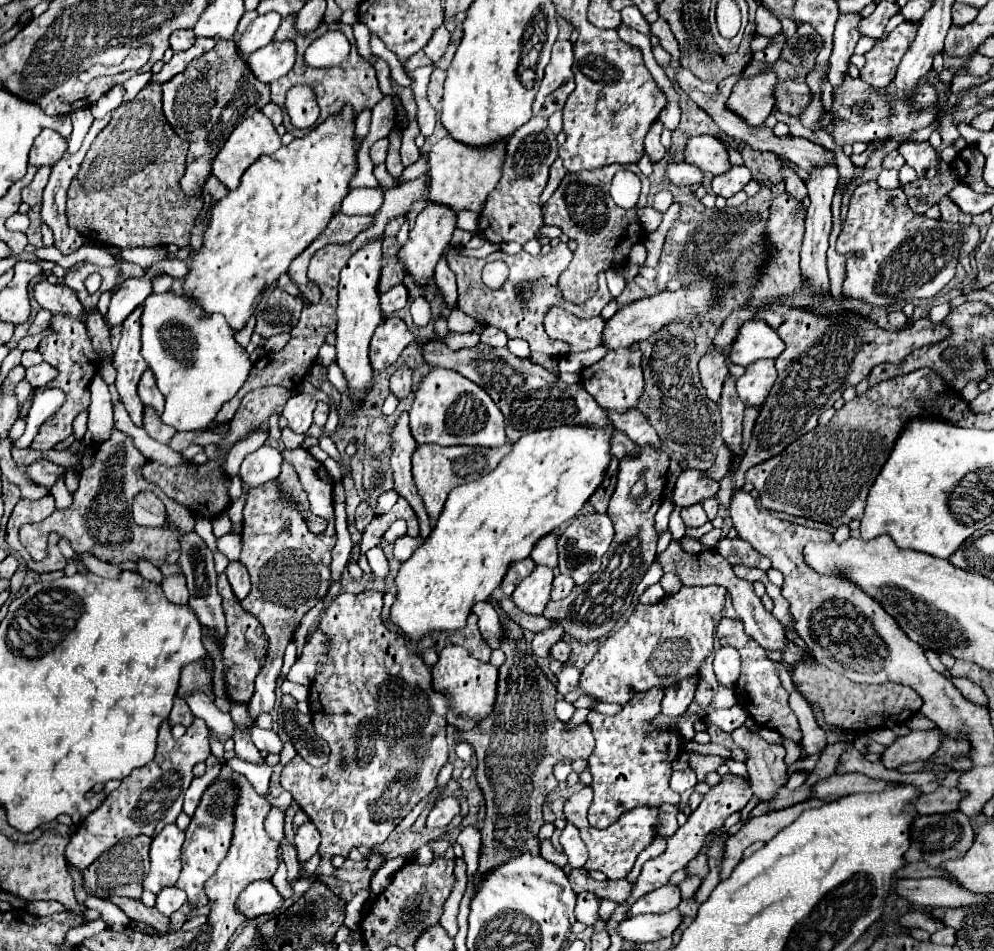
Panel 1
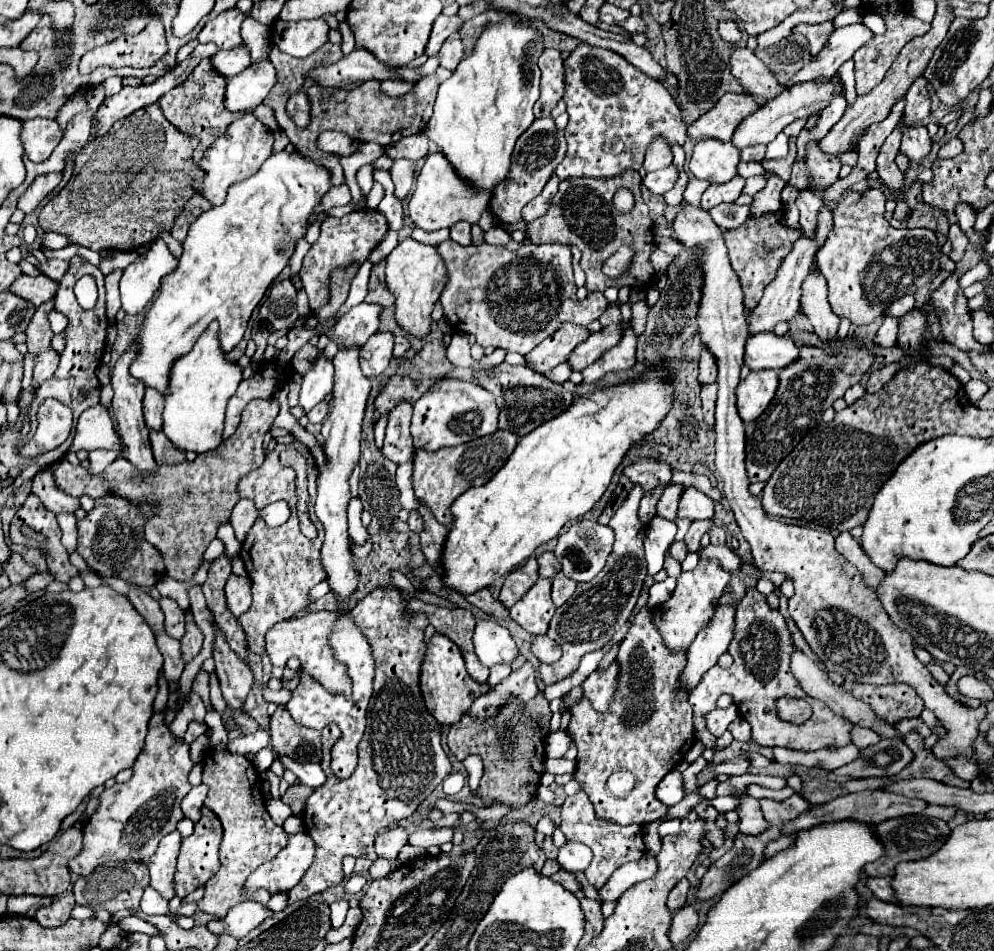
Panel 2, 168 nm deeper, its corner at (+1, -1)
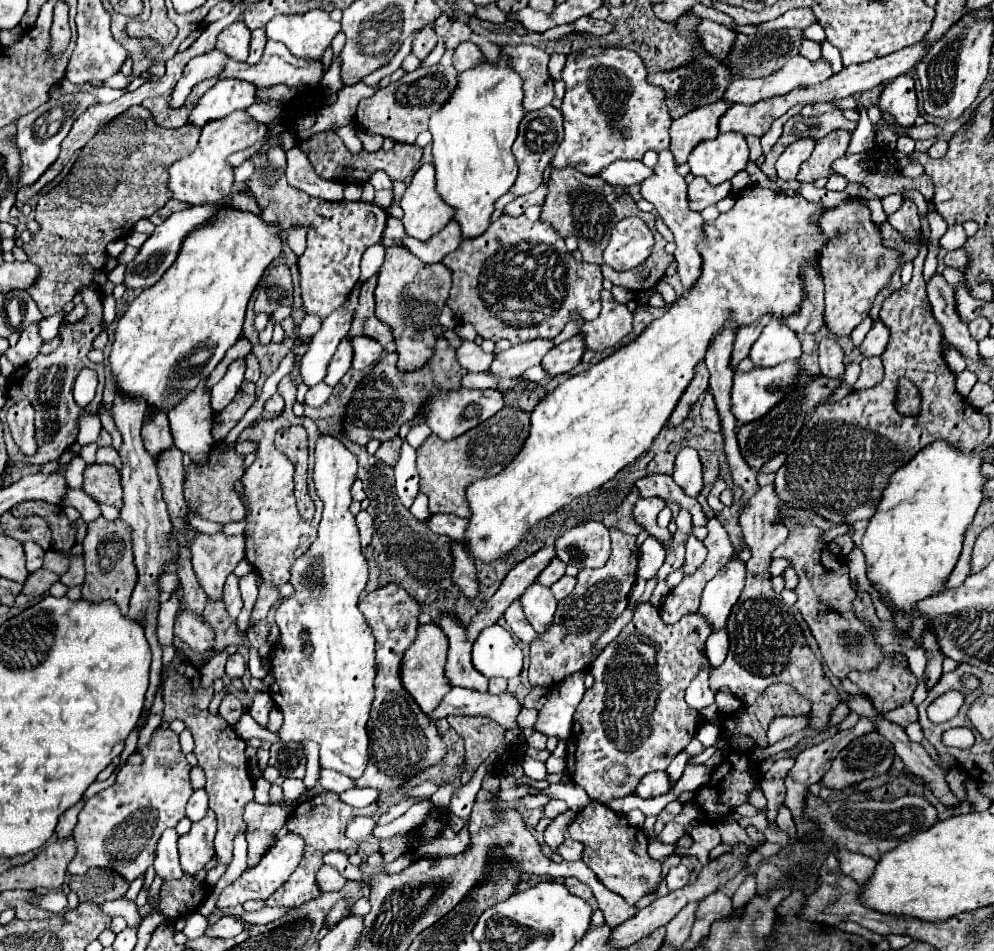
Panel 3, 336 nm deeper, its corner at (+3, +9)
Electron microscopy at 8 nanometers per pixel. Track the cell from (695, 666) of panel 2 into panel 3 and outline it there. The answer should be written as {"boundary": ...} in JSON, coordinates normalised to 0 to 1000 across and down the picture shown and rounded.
{"boundary":[[[740,586],[712,611],[704,630],[704,647],[714,655],[716,664],[730,661],[734,640],[740,636],[748,617],[748,592]]]}

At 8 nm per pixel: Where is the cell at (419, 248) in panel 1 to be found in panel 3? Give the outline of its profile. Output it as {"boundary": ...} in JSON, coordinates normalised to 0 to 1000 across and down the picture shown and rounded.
{"boundary":[[[394,258],[388,262],[388,274],[380,285],[378,302],[378,333],[394,344],[398,367],[402,371],[400,386],[404,390],[414,390],[425,386],[435,369],[437,359],[445,352],[441,331],[451,314],[455,300],[455,287],[447,277],[425,277],[410,260]]]}

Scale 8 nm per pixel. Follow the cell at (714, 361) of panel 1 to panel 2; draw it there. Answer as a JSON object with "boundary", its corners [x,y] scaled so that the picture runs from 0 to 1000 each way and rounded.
{"boundary":[[[720,403],[710,405],[710,407],[706,407],[706,411],[704,411],[704,417],[706,417],[706,432],[708,432],[708,443],[710,443],[712,449],[718,449],[720,411],[722,411],[722,405],[720,405]]]}

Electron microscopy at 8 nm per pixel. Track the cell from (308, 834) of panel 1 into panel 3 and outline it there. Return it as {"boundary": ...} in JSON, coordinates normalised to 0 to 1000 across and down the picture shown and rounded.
{"boundary":[[[288,876],[286,880],[282,880],[274,893],[256,910],[249,912],[233,931],[229,931],[219,945],[219,954],[235,954],[235,952],[243,952],[249,945],[264,945],[268,947],[282,931],[286,931],[290,926],[290,922],[296,918],[298,910],[302,907],[302,901],[306,901],[306,882],[298,876]]]}

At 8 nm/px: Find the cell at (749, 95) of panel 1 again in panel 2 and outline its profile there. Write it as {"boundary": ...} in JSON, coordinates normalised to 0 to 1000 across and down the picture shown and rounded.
{"boundary":[[[734,98],[728,100],[720,113],[716,113],[712,119],[708,119],[702,127],[698,127],[692,134],[692,146],[694,148],[704,148],[708,144],[716,144],[722,148],[734,148],[738,136],[742,134],[742,129],[759,119],[765,113],[765,108],[751,98]]]}

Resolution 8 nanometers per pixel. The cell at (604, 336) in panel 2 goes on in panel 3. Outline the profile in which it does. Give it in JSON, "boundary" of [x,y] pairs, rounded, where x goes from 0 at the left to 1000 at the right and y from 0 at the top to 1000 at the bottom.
{"boundary":[[[581,350],[581,352],[573,354],[571,359],[555,365],[553,371],[545,377],[545,386],[555,396],[557,394],[563,394],[563,392],[571,392],[571,390],[575,390],[584,382],[588,369],[590,369],[588,352]]]}

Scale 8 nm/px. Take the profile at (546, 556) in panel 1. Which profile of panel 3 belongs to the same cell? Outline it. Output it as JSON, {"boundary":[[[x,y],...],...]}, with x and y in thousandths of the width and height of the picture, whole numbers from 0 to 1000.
{"boundary":[[[557,586],[557,588],[555,588],[555,592],[553,592],[553,594],[549,594],[549,598],[543,603],[541,611],[543,611],[545,615],[553,617],[555,613],[559,613],[559,611],[567,605],[567,598],[569,598],[569,594],[567,594],[561,586]]]}

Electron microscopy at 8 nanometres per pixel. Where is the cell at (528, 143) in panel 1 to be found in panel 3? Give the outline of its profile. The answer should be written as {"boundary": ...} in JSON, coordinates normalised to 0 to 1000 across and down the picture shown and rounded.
{"boundary":[[[551,110],[547,115],[541,115],[541,117],[535,117],[535,119],[527,121],[527,125],[523,129],[521,146],[515,152],[517,165],[519,165],[521,176],[523,176],[521,186],[519,186],[519,190],[515,195],[515,201],[513,201],[515,205],[521,207],[521,205],[527,205],[527,203],[533,203],[545,192],[547,178],[555,169],[555,165],[559,163],[559,157],[563,155],[563,148],[565,148],[565,119],[561,115]]]}

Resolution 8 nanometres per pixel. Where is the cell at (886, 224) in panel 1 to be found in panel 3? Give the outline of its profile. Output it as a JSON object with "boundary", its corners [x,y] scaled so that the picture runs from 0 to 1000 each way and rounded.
{"boundary":[[[859,207],[835,218],[825,228],[831,256],[825,266],[825,283],[831,300],[829,338],[841,352],[855,352],[857,346],[873,331],[879,312],[895,298],[897,287],[907,279],[907,266],[887,256],[887,245],[875,232],[875,220]]]}

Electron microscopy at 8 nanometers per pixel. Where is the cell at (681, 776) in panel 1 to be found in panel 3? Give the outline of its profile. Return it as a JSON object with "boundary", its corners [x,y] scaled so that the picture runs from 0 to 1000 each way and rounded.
{"boundary":[[[652,813],[650,817],[646,817],[644,825],[640,828],[640,834],[644,838],[660,838],[660,836],[668,836],[674,832],[674,817],[672,813]]]}

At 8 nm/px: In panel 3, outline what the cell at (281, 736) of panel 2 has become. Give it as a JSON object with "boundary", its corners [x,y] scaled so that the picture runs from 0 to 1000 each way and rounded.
{"boundary":[[[276,781],[272,785],[270,804],[280,807],[284,817],[304,819],[308,813],[308,794],[302,781]]]}

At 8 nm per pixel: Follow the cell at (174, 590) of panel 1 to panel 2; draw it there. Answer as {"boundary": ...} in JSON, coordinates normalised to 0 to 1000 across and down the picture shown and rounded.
{"boundary":[[[167,628],[161,630],[161,638],[167,647],[167,653],[165,653],[167,666],[175,672],[181,672],[185,668],[185,642],[177,636],[177,632],[167,630]]]}

